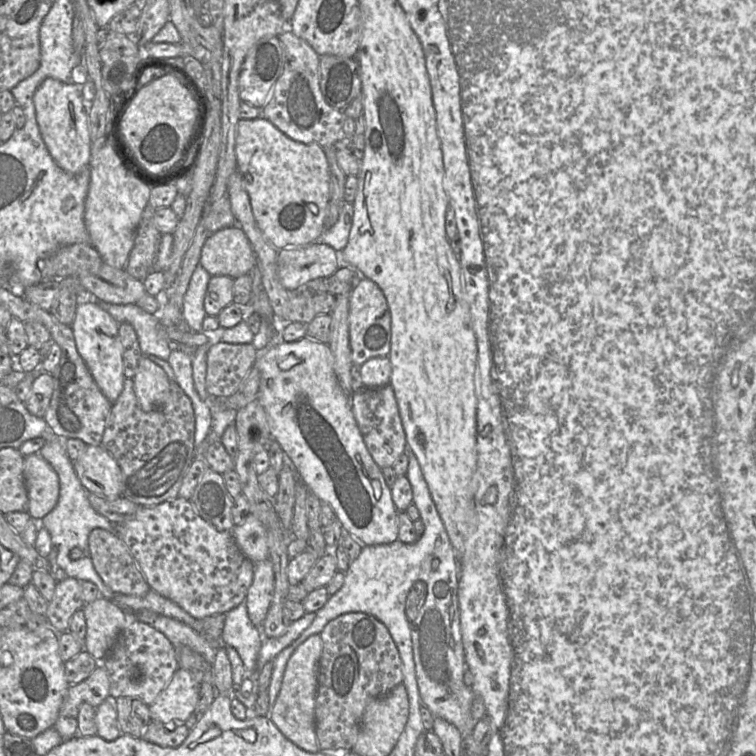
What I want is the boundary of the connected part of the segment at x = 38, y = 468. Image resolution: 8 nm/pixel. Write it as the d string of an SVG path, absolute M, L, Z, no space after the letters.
M36 453L25 457L24 477L29 498L28 513L33 520L41 520L58 502L58 475L52 466Z

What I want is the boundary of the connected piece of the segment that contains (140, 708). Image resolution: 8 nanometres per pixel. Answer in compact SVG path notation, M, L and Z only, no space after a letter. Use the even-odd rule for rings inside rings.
M118 697L115 700L115 707L121 732L141 738L151 721L149 705L139 699Z

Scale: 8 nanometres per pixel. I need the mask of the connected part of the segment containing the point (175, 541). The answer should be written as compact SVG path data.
M177 497L156 506L139 507L134 517L116 526L116 532L136 560L151 590L173 601L195 619L226 614L246 599L255 563L239 549L232 530L218 531L200 517L190 500Z

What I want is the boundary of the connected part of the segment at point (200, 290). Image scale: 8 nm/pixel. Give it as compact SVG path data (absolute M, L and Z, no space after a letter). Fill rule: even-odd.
M200 264L194 270L184 296L182 318L188 329L202 331L202 323L207 315L204 310L204 297L211 275Z

